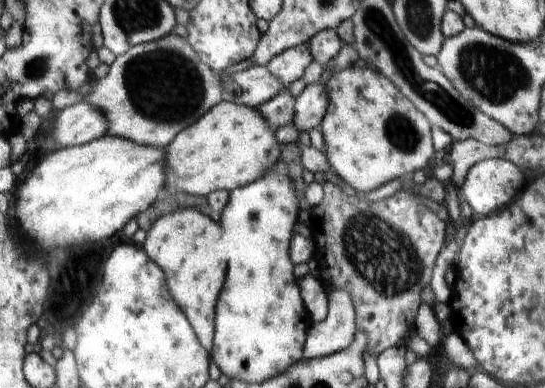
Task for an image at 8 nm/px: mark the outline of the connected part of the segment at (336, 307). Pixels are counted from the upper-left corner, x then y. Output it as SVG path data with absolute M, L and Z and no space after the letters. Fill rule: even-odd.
M327 289L327 317L307 331L303 357L329 357L353 345L357 331L355 307L345 289Z

